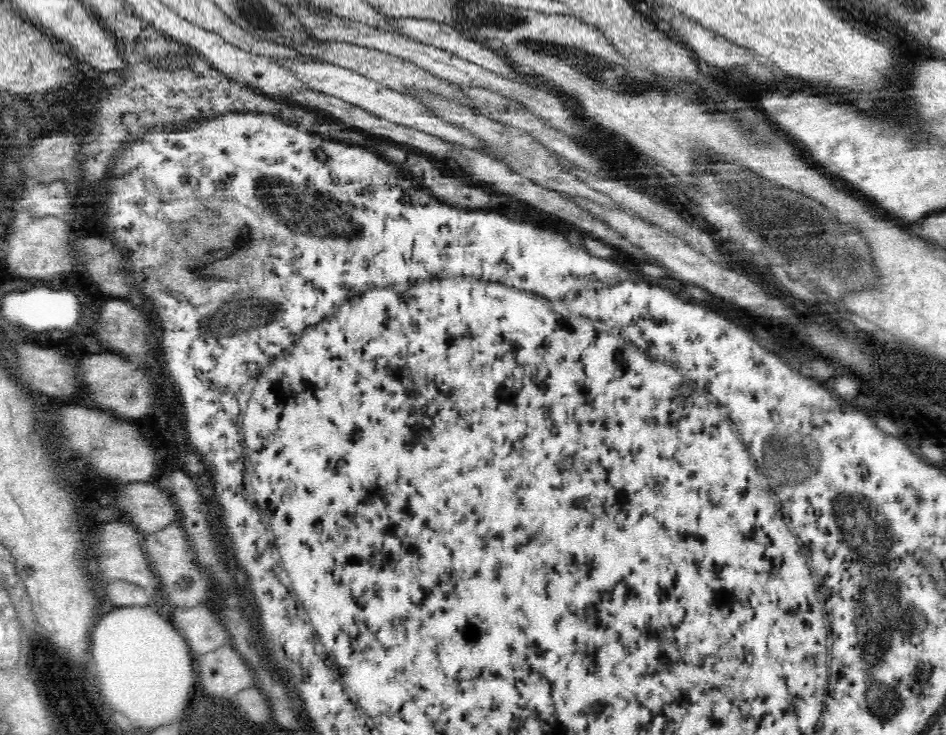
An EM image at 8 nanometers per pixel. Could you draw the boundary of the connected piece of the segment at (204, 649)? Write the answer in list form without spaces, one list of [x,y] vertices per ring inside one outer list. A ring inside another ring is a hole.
[[[204,603],[172,612],[170,622],[184,636],[193,655],[196,652],[198,655],[206,654],[230,643],[230,634],[214,614],[216,612]]]

